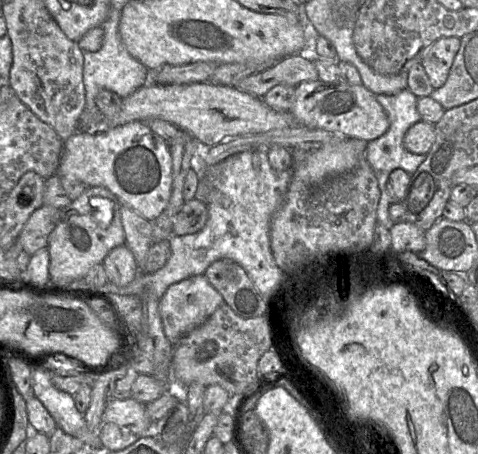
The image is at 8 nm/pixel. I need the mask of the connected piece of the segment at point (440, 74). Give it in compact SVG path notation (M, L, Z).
M442 37L433 42L423 54L421 64L434 89L445 84L460 42L458 37Z

